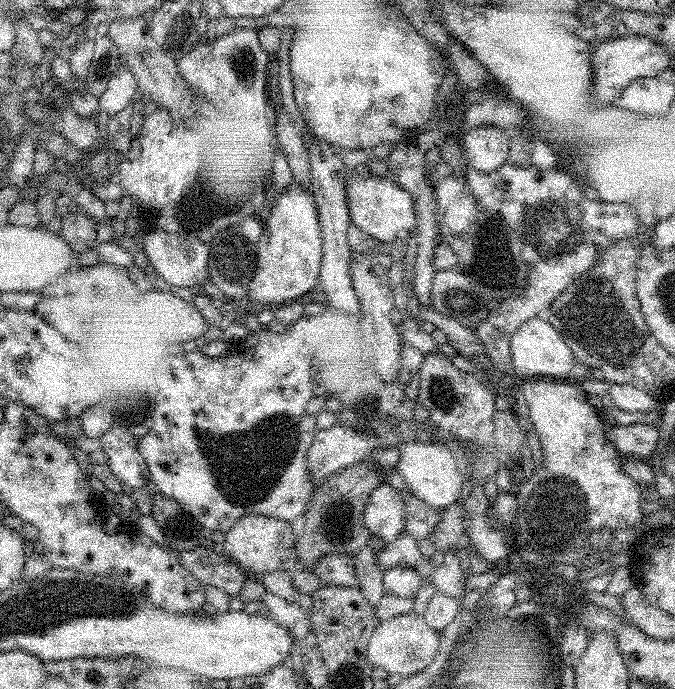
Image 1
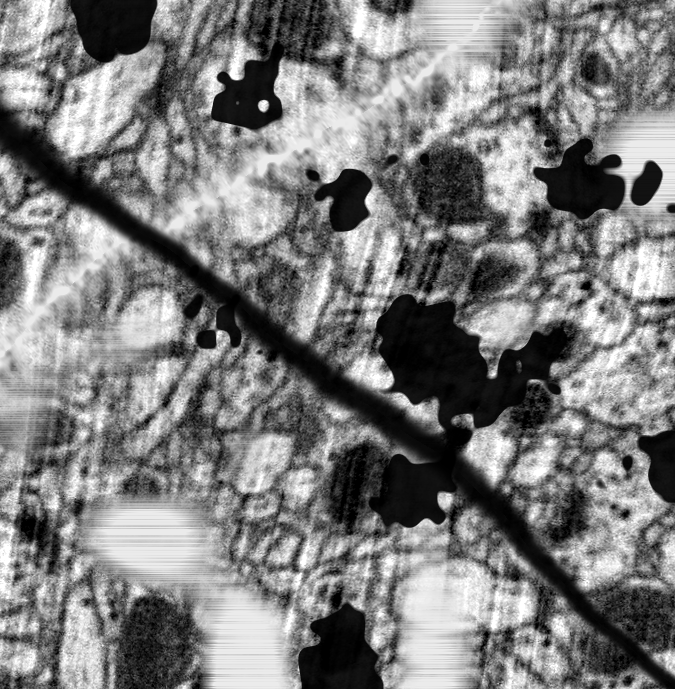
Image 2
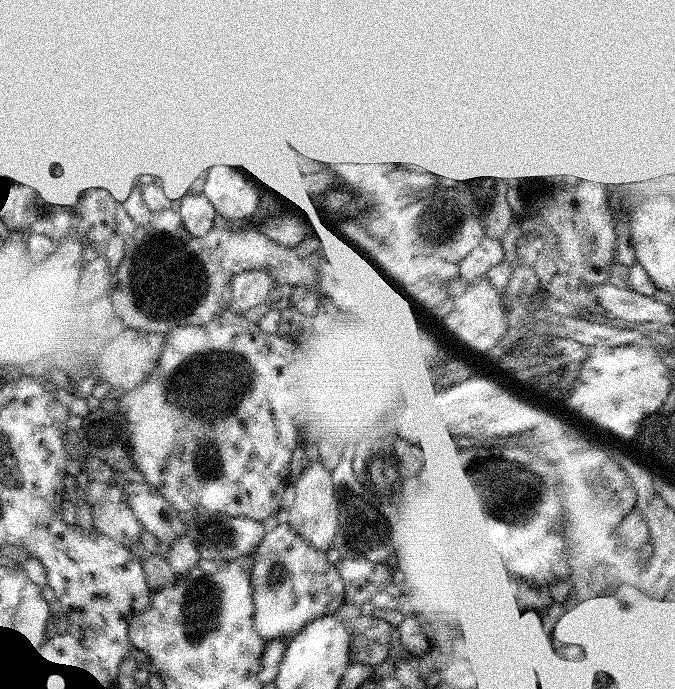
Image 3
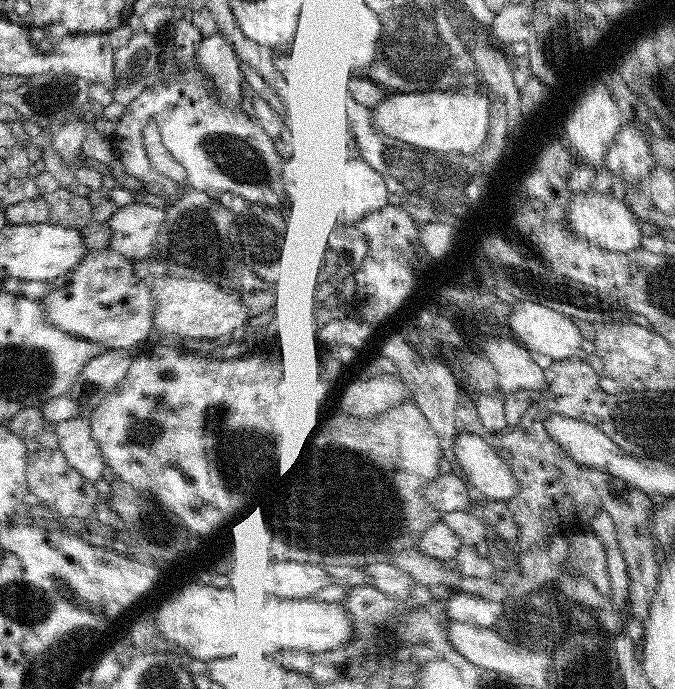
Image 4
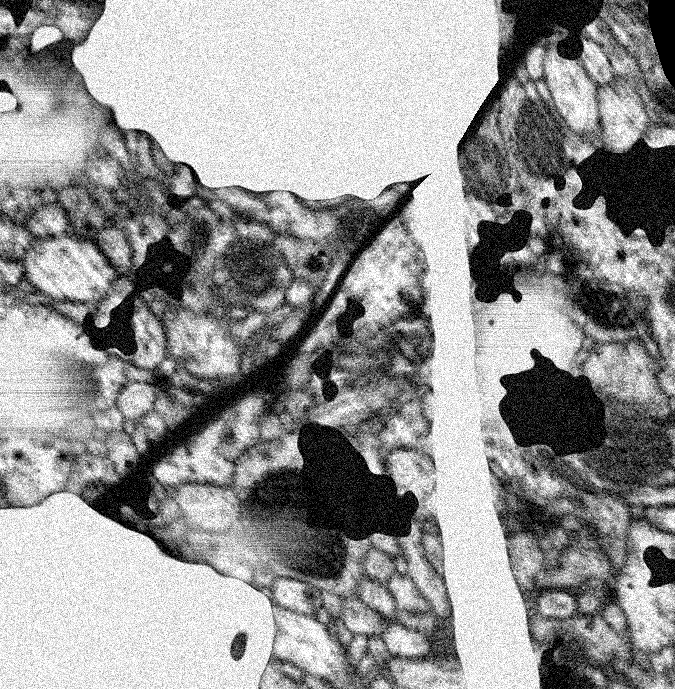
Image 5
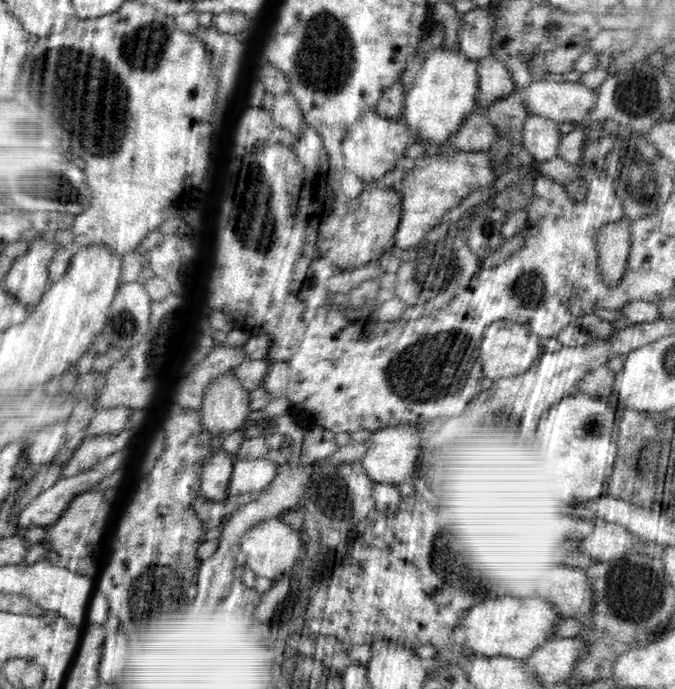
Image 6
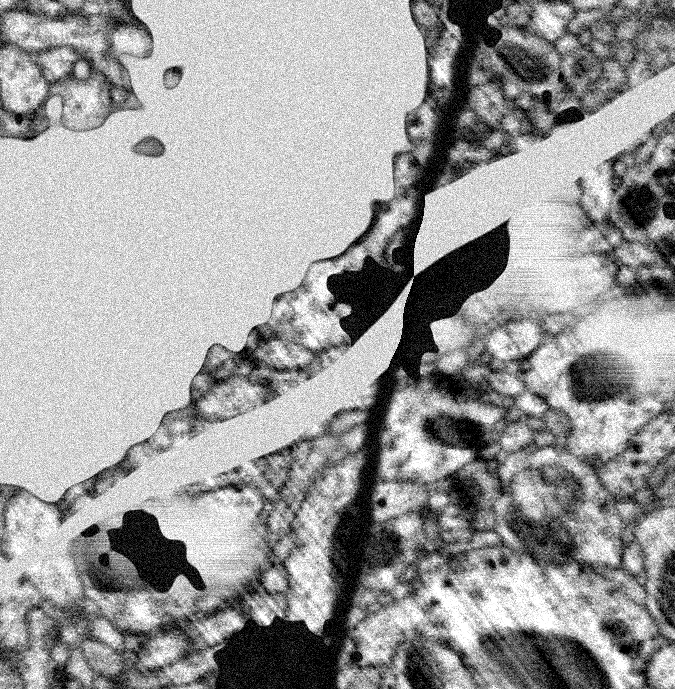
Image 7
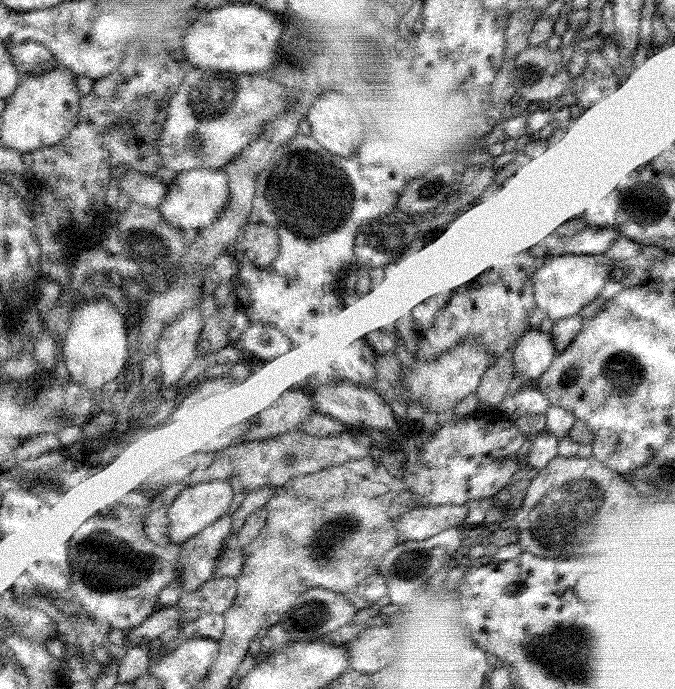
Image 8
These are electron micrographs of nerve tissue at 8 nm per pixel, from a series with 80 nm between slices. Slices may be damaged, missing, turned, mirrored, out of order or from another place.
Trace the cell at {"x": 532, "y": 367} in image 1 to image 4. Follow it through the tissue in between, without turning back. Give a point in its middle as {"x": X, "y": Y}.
{"x": 545, "y": 330}

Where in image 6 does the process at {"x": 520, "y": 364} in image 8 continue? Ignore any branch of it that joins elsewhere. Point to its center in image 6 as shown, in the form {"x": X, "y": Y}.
{"x": 371, "y": 148}

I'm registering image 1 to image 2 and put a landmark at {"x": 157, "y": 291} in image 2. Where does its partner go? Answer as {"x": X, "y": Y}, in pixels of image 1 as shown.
{"x": 537, "y": 325}

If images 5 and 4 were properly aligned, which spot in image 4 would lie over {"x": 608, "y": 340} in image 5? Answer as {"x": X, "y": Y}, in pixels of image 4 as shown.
{"x": 617, "y": 333}

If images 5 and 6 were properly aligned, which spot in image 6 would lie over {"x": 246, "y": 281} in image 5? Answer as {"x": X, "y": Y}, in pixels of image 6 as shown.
{"x": 432, "y": 255}

